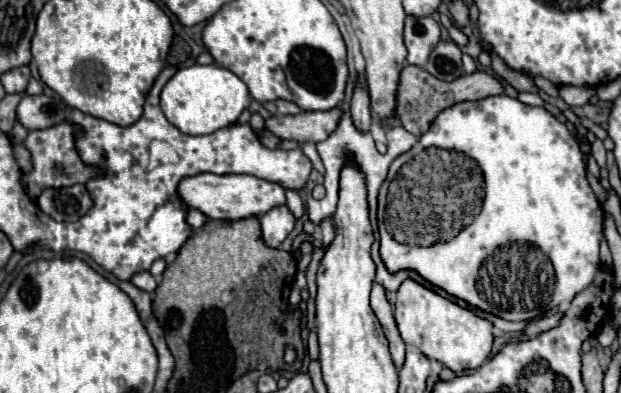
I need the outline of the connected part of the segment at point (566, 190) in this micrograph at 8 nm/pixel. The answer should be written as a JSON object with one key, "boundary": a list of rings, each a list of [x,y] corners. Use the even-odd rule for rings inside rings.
{"boundary":[[[506,94],[476,102],[466,100],[464,104],[454,104],[452,108],[440,112],[440,116],[436,116],[432,122],[432,128],[422,134],[418,144],[422,148],[436,146],[456,150],[474,158],[484,172],[486,196],[482,212],[470,226],[460,230],[456,238],[436,242],[432,246],[400,244],[386,230],[388,190],[401,166],[411,160],[412,153],[409,151],[398,156],[392,162],[378,194],[379,252],[390,272],[398,272],[402,268],[416,270],[424,280],[446,290],[450,296],[462,298],[464,302],[504,320],[526,322],[534,316],[542,316],[550,308],[570,302],[580,290],[592,284],[600,268],[598,246],[602,240],[604,210],[586,180],[586,168],[578,142],[572,138],[568,128],[558,122],[546,108],[528,106]]]}

